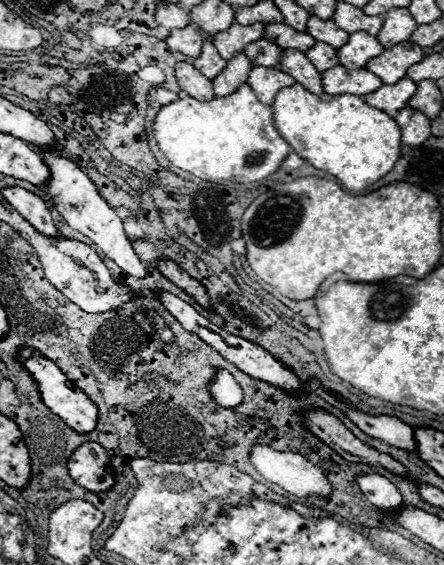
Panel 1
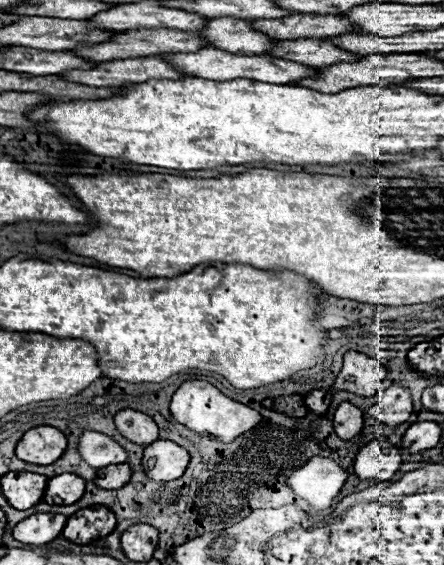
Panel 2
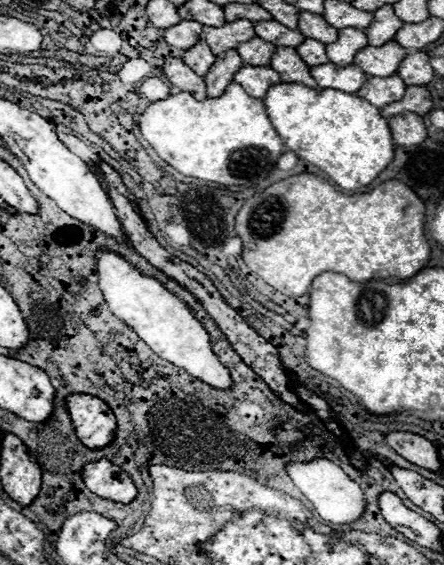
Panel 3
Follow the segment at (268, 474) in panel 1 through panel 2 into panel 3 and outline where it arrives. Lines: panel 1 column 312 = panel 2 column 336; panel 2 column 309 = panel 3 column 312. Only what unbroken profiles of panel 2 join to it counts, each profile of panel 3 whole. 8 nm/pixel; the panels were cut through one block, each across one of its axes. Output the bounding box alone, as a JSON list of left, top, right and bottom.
[288,460,366,524]

